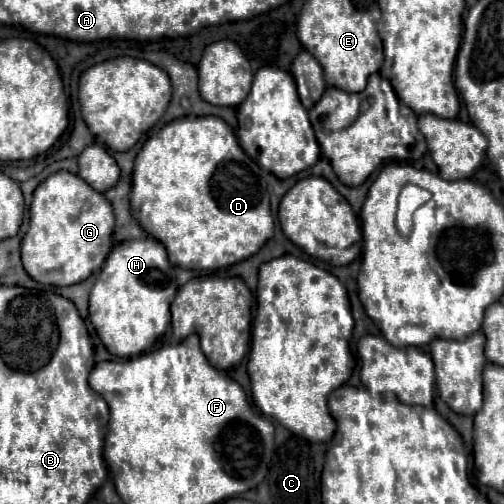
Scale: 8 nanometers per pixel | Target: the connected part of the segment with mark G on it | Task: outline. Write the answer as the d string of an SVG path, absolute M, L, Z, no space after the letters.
M57 171L33 195L29 231L21 241L21 261L31 279L43 285L69 287L97 271L111 251L115 215L105 195L91 189L79 175Z

